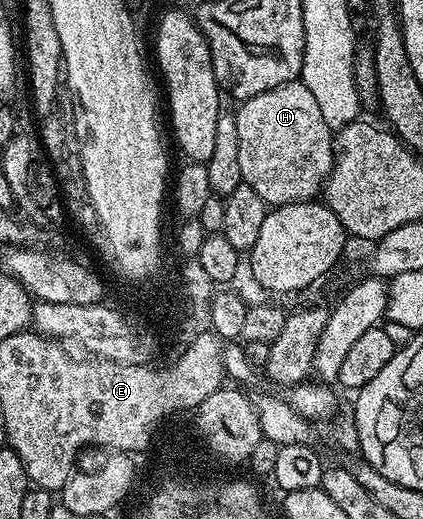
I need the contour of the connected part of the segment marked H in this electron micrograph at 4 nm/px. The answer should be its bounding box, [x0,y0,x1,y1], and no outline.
[235,81,335,208]

